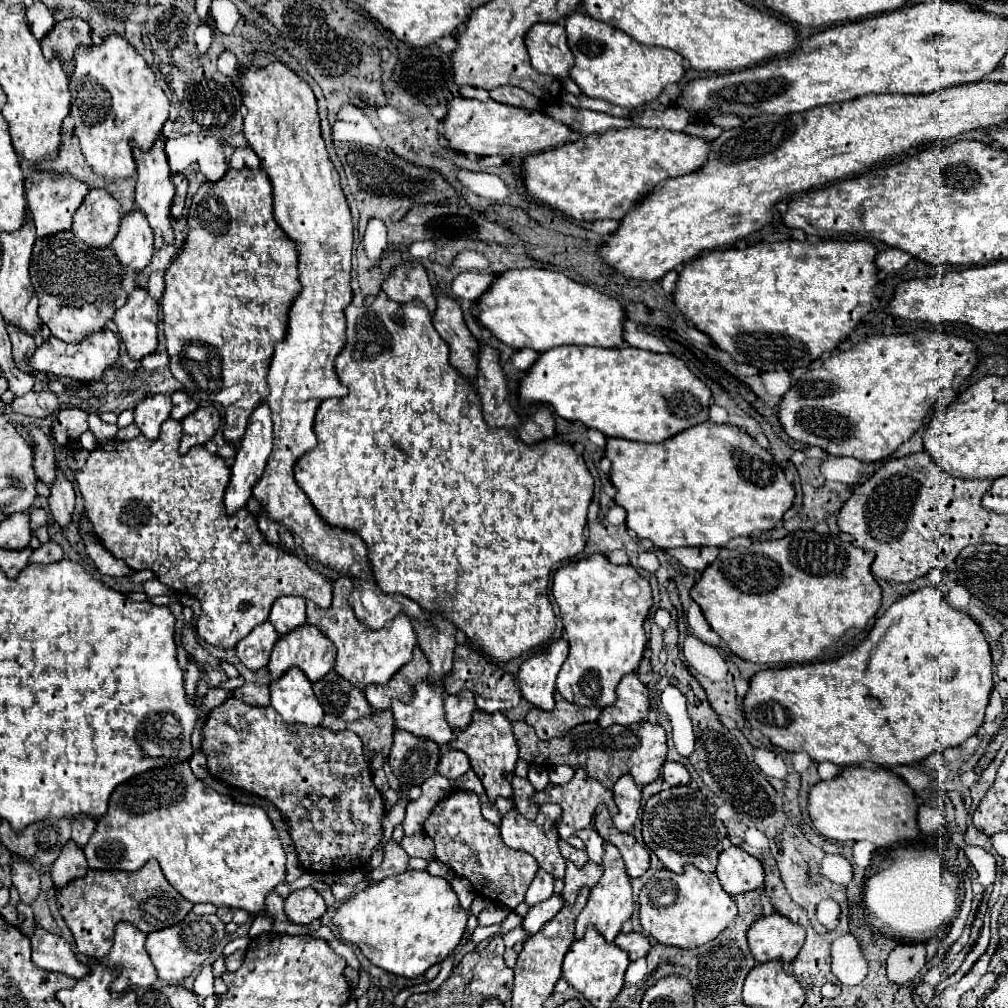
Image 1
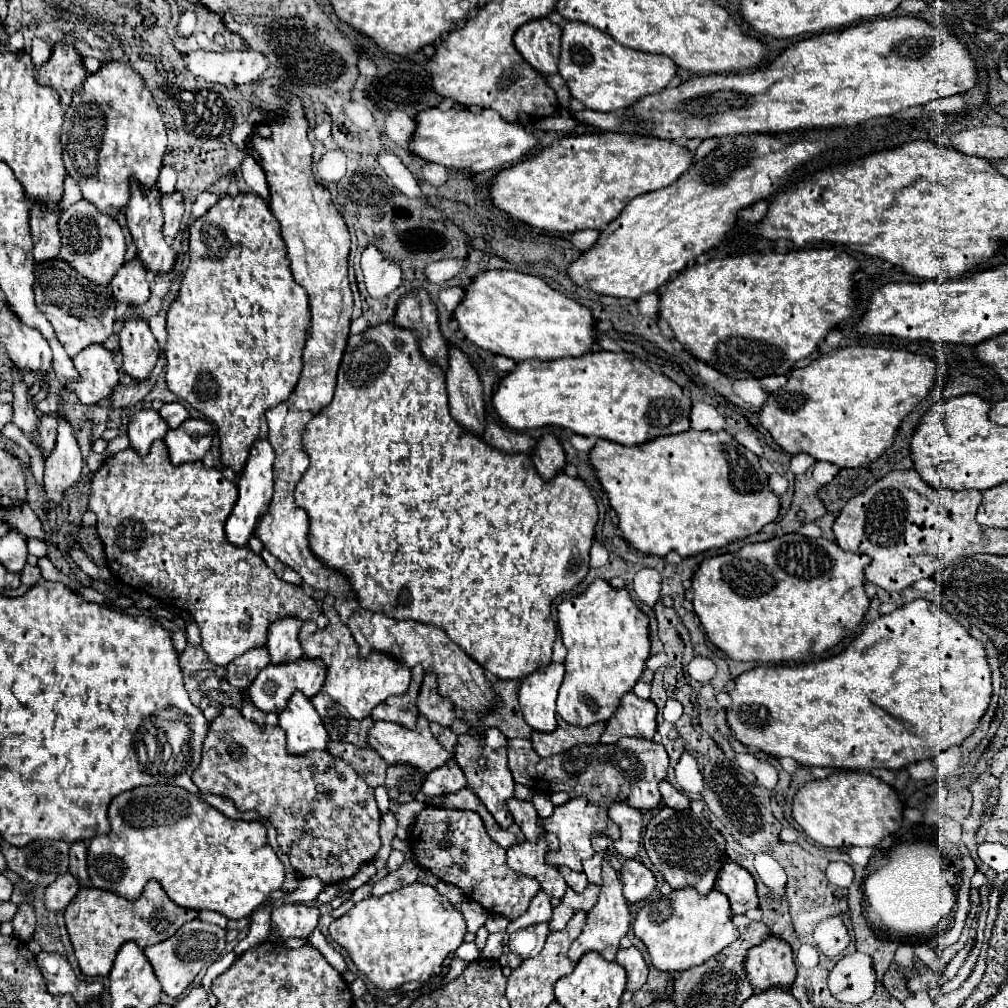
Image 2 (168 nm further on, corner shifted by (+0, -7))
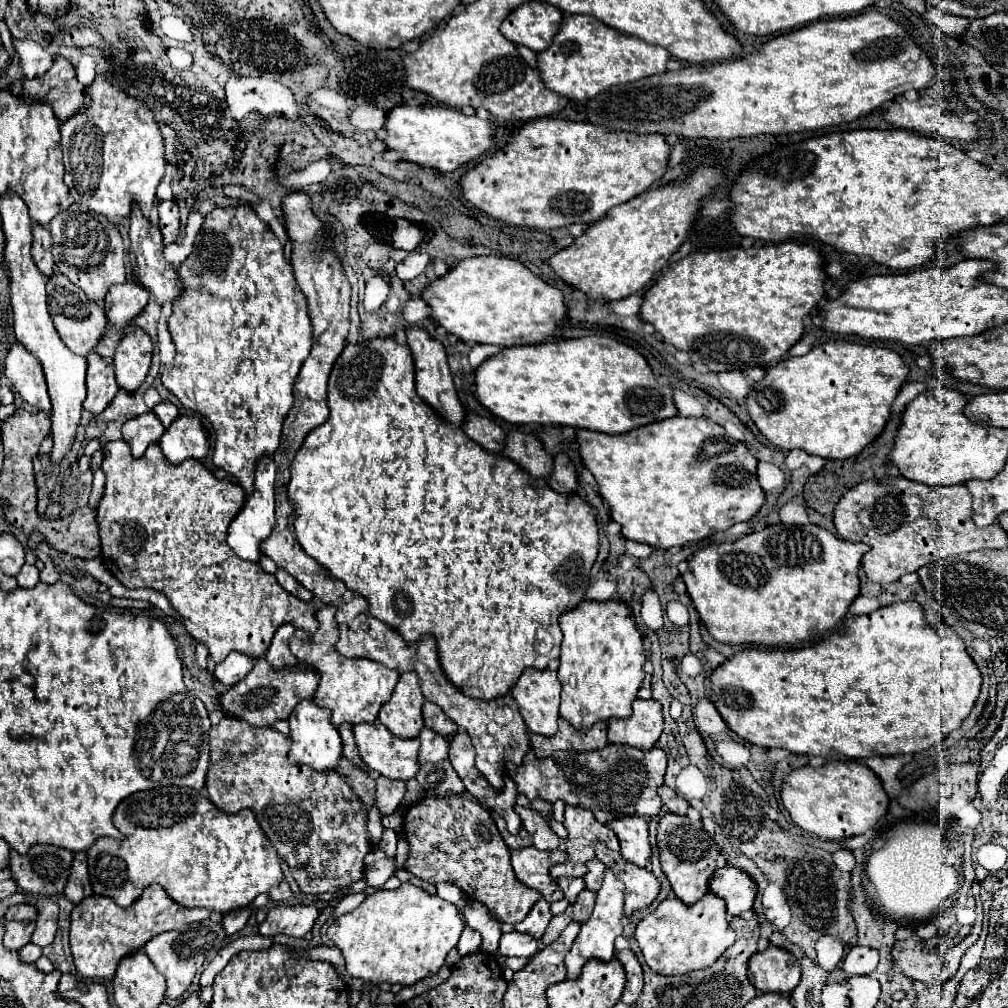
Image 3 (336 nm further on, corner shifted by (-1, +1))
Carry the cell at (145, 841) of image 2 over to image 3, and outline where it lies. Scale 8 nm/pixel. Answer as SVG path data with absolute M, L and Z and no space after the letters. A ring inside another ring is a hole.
M159 787L133 793L117 805L113 825L125 835L123 841L99 837L87 851L87 863L93 891L97 895L113 897L121 907L129 907L147 885L159 883L167 895L183 907L207 907L211 911L225 913L229 909L249 905L259 893L267 893L283 881L277 851L259 827L255 813L251 809L243 809L237 815L227 815L203 793L189 787Z

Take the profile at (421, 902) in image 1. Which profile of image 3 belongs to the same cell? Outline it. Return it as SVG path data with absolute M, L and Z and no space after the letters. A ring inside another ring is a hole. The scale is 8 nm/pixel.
M401 883L397 889L367 895L357 909L329 925L327 937L341 949L351 977L373 983L415 985L441 969L447 953L457 947L463 929L465 921L453 903L411 883Z

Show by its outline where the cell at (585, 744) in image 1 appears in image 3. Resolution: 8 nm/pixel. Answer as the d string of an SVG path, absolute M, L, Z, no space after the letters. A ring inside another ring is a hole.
M607 745L599 751L587 753L559 751L547 759L535 757L529 749L527 757L523 757L523 765L513 769L511 777L517 783L517 791L529 799L541 797L551 803L563 799L569 805L591 809L599 823L607 823L623 815L657 815L663 807L657 787L663 783L665 769L667 753L659 745L649 751L641 751L629 745Z

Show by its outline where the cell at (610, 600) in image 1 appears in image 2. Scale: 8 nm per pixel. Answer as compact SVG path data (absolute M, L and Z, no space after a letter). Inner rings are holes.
M596 579L582 595L570 597L558 605L558 627L562 633L564 647L568 651L564 667L566 675L558 691L558 715L576 727L588 727L598 721L608 721L624 693L630 693L646 669L646 659L650 657L648 639L648 617L636 607L626 589L616 591L604 579Z

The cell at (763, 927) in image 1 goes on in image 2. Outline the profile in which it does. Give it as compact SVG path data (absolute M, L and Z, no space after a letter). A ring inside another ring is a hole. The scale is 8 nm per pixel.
M768 937L746 957L746 977L752 987L768 991L772 987L790 987L796 979L792 949L778 937Z

